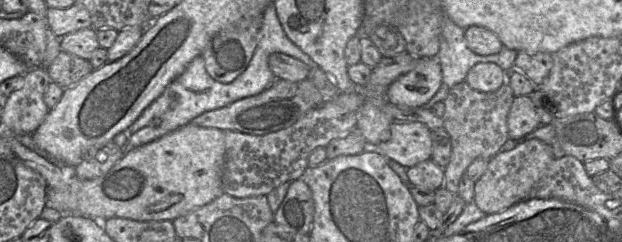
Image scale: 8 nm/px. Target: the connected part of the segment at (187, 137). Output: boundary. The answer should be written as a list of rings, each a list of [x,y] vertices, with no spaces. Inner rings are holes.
[[[192,123],[184,125],[157,140],[126,152],[103,176],[81,180],[76,173],[69,177],[66,189],[47,187],[46,207],[58,210],[63,215],[73,215],[107,220],[128,218],[137,221],[163,221],[183,216],[219,197],[223,192],[222,173],[225,164],[225,131],[204,128]]]

